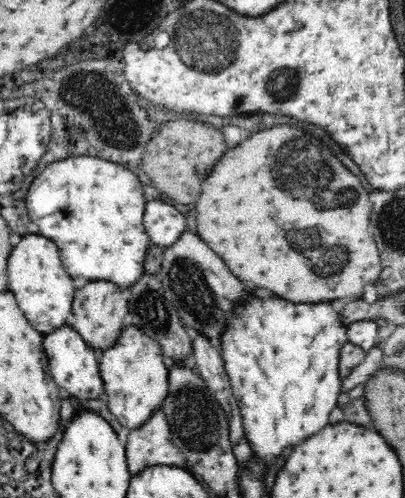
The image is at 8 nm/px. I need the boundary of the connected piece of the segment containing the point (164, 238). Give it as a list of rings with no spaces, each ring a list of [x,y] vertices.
[[[148,199],[143,223],[152,244],[165,250],[176,245],[186,232],[184,216],[163,201]]]

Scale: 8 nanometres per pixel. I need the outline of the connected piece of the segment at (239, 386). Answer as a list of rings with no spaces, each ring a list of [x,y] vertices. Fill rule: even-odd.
[[[254,296],[246,304],[236,306],[228,323],[230,330],[220,341],[225,371],[232,385],[232,392],[243,420],[244,436],[251,446],[253,456],[266,467],[272,467],[280,454],[298,446],[298,440],[306,440],[320,432],[328,424],[330,412],[336,408],[336,398],[341,393],[339,379],[339,352],[346,344],[346,327],[340,323],[332,302],[294,304],[284,300],[264,300]]]

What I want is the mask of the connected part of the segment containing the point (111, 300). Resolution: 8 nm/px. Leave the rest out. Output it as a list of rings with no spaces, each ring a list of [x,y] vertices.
[[[86,282],[83,288],[76,289],[72,302],[72,312],[68,318],[67,325],[88,343],[89,348],[100,353],[120,340],[124,328],[124,318],[128,314],[128,297],[118,286],[111,282]]]

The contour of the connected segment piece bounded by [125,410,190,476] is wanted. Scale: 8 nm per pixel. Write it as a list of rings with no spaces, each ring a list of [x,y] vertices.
[[[158,410],[142,428],[130,431],[125,449],[131,476],[138,476],[150,466],[190,469],[184,454],[172,442],[171,427],[161,410]]]

